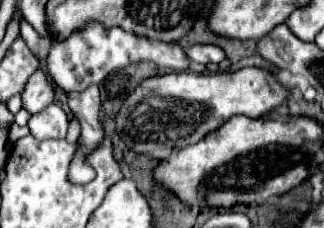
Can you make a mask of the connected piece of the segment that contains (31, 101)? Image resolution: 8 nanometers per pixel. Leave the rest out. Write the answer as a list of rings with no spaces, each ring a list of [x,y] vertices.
[[[36,71],[24,91],[22,91],[22,109],[26,109],[30,115],[40,113],[42,109],[46,109],[46,105],[50,105],[54,99],[54,89],[46,77],[44,71]]]

